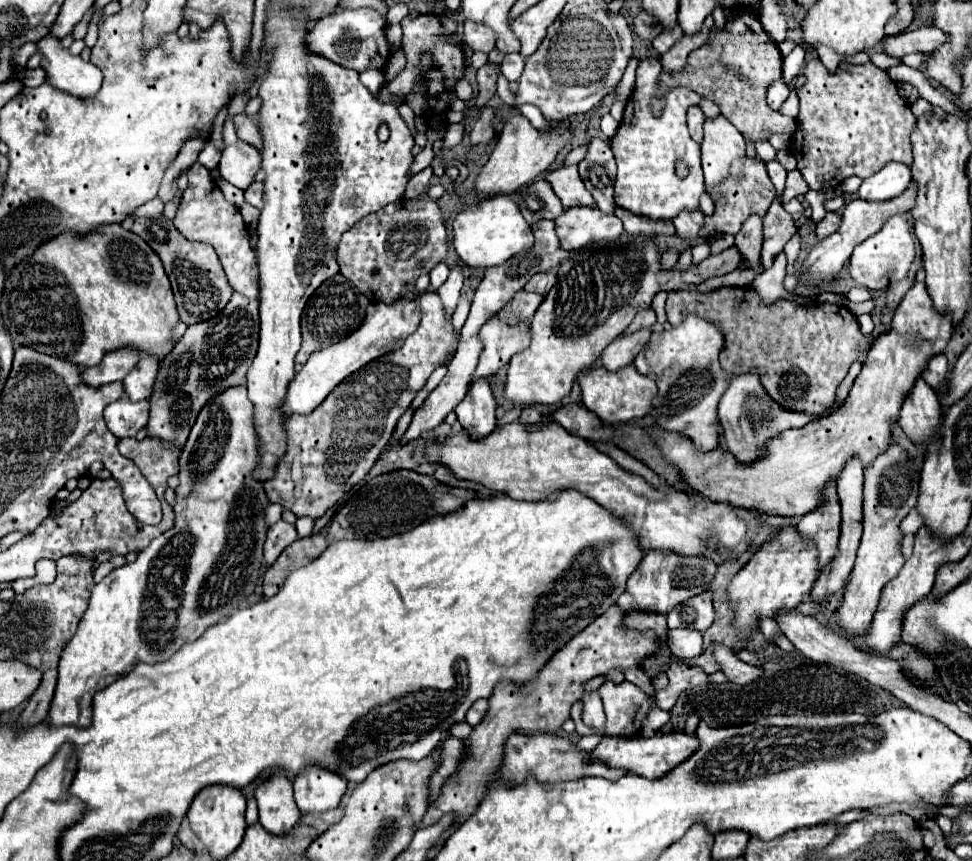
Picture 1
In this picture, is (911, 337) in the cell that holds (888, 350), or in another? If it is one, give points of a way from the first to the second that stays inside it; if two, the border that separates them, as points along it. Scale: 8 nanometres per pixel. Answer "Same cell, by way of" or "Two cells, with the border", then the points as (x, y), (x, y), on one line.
Same cell, by way of (894, 338)

